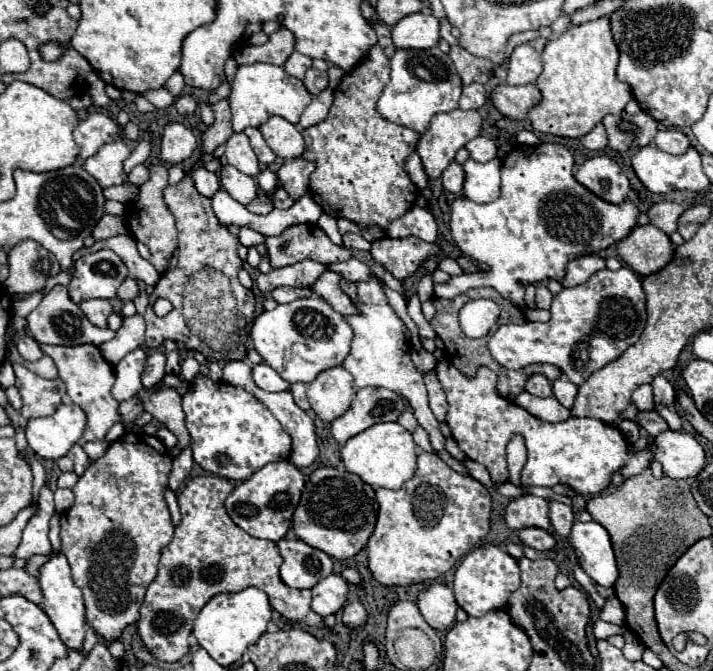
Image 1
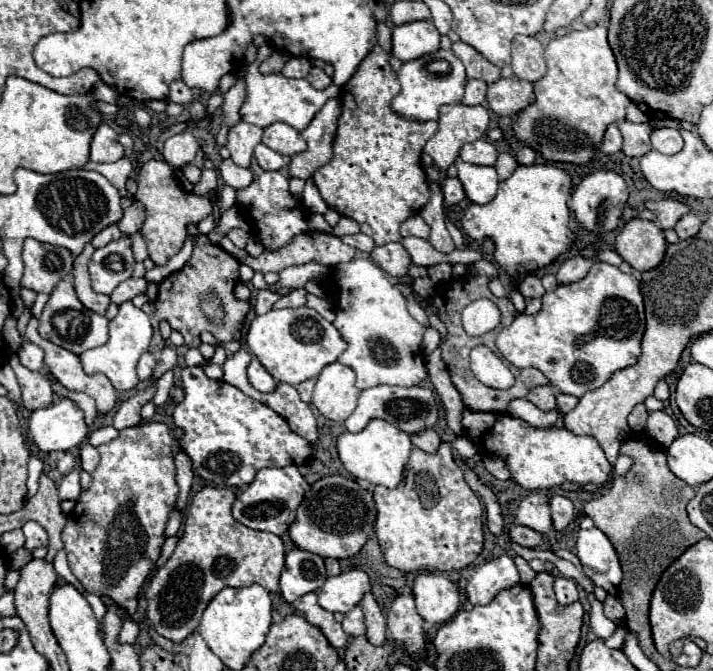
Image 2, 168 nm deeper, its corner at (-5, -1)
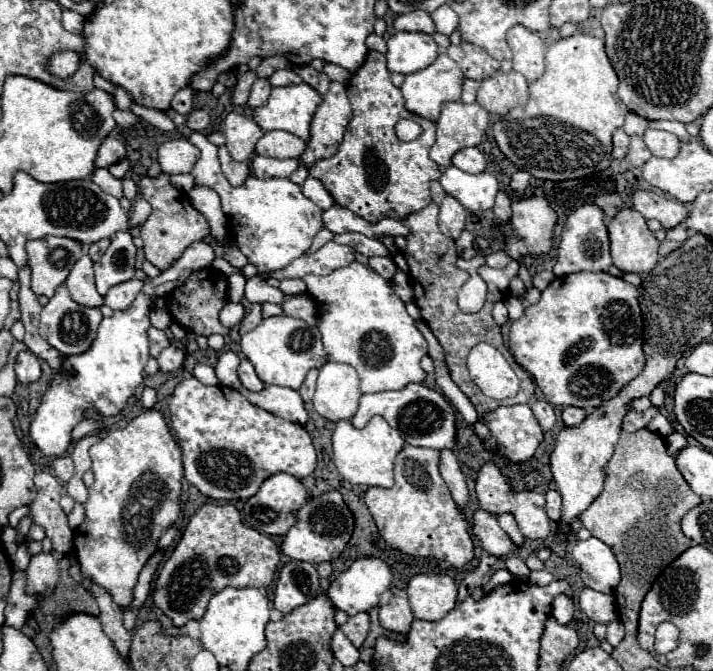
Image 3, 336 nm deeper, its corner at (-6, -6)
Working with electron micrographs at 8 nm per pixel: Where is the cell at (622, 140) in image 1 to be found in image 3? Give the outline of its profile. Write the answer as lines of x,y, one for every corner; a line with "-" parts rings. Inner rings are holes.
631,136
631,148
629,148
629,152
627,152
627,160
629,160
633,166
643,166
649,158
651,158
651,152
649,152
649,148
645,146
643,138
641,138
641,136

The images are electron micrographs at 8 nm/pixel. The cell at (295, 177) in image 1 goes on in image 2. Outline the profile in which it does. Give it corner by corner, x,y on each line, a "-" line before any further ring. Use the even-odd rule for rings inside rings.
334,97
328,99
324,107
314,115
310,125
302,131
302,137
308,143
308,147
304,153
292,157
292,163
288,167
290,177
310,179
320,165
332,159
332,143
336,137
340,111
342,111
340,99

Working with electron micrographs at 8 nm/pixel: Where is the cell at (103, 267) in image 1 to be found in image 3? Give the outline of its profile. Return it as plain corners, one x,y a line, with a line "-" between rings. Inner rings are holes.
117,232
111,238
111,246
99,262
95,262
95,284
101,296
115,284
127,282
135,276
135,244
129,232

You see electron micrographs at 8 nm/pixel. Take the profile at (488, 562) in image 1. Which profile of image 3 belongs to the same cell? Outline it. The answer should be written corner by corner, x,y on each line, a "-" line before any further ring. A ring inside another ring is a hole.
499,568
499,570
495,570
495,572
491,574
491,578
483,584
483,592
489,594
489,592
495,590
497,586
505,586
505,584
509,584
511,580
513,580
513,574
511,574
507,568

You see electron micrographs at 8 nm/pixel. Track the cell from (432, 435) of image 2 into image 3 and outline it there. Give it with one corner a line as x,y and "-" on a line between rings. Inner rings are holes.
451,450
439,452
439,470
441,470
441,476
447,482
455,502
463,508
467,502
467,484
465,484
465,476
457,464
457,458

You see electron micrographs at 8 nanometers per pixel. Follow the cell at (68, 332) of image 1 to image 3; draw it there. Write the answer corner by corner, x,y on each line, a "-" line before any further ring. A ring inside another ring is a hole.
61,284
55,292
55,296
49,300
49,304
43,308
41,312
41,322
39,322
39,334
55,348
59,350
63,356
73,356
73,354
83,354
85,350
89,350
89,346
93,344
93,338
97,334
97,328
101,324
103,316
99,312
99,308
85,308
77,302
71,300
69,290
65,284
-
73,314
75,314
75,326
73,326

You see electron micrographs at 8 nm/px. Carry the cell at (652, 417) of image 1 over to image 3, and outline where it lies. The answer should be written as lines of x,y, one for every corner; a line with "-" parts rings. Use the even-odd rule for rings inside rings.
651,406
651,408
645,410
645,412
635,412
635,410
631,410
631,412
625,416
625,420
623,420
625,430
629,430
629,432
637,432
637,430
645,428
657,412
659,412
659,410
657,410
655,406

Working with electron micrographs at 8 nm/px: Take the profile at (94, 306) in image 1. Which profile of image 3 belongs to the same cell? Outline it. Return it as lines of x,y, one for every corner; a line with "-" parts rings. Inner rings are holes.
87,252
81,256
81,260
75,262
65,284
71,292
71,298
77,304
97,306
97,308
103,306
103,296
95,290
95,282
93,282
93,260
89,258

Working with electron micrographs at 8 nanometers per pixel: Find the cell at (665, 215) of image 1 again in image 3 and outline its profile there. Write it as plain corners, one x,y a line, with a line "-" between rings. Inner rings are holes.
639,190
633,194
633,208
641,212
647,220
655,218
663,224
665,230
679,226
687,218
687,208
683,202
671,200
663,194
655,194
651,190

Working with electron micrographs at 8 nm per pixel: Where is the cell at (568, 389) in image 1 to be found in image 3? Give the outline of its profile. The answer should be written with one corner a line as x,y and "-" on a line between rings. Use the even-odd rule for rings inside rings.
567,406
567,408
563,408
563,412
561,412
561,418
563,418
563,422
565,422
567,426
579,424
585,416
587,416
587,412
581,410
581,408
575,408
575,406

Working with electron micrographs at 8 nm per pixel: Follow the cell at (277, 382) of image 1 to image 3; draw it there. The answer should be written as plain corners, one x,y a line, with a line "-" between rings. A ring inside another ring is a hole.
243,358
241,366
239,366
239,378
241,378
241,384
251,392
261,392
265,388
265,384
259,380
253,364
247,358

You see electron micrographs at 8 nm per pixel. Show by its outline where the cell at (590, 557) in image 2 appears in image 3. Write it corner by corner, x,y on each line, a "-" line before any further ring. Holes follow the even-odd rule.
591,536
585,542
575,542
571,554
587,576
581,578
587,588
593,588
603,594
613,594
619,584
619,564
605,542

